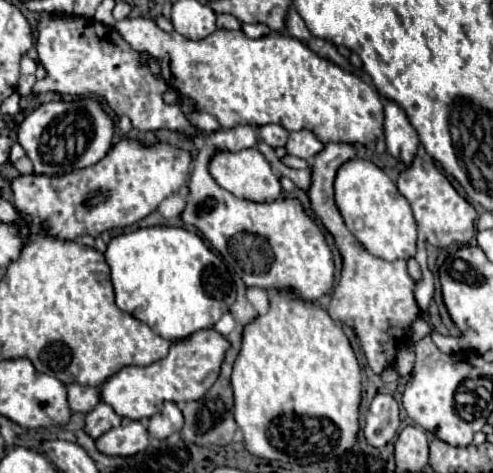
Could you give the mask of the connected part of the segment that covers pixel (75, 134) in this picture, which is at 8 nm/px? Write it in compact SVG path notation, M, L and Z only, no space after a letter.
M92 97L82 101L50 101L34 109L18 127L18 143L34 165L38 175L64 175L74 169L98 163L112 147L114 119L102 103Z

